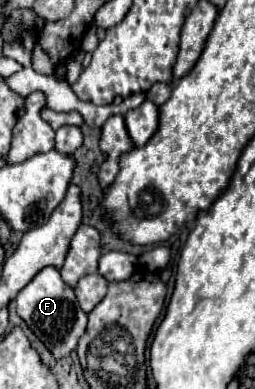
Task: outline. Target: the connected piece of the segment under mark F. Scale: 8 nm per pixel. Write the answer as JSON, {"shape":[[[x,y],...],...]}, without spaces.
{"shape":[[[43,268],[17,296],[17,314],[25,320],[25,324],[35,332],[35,336],[49,348],[49,352],[61,360],[69,356],[87,326],[87,314],[77,306],[75,292],[61,280],[57,268]]]}

